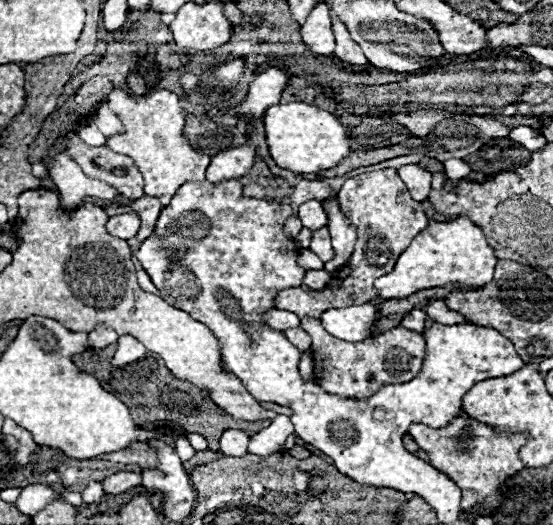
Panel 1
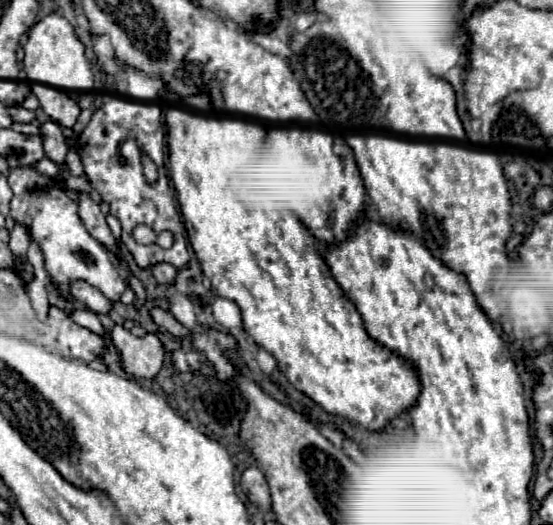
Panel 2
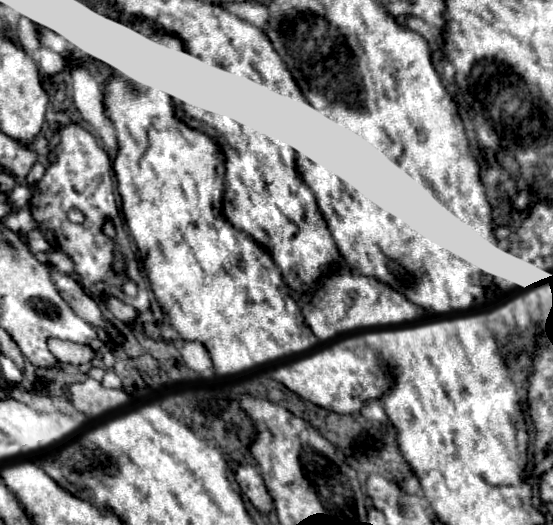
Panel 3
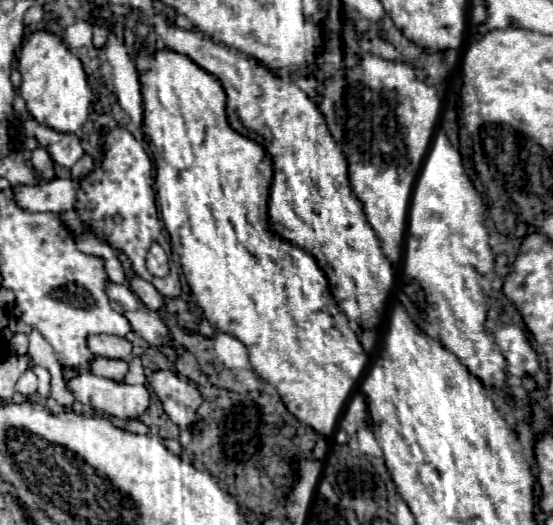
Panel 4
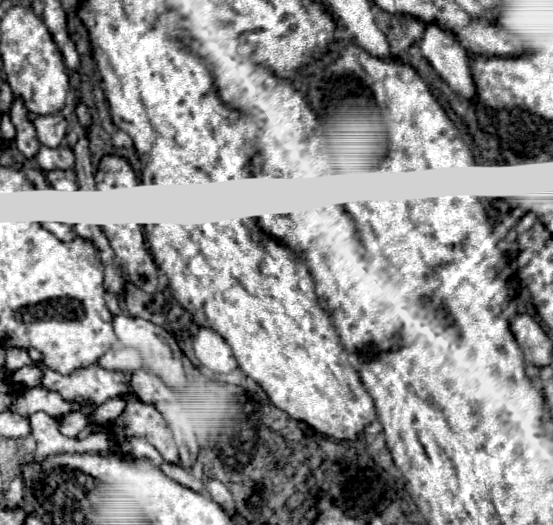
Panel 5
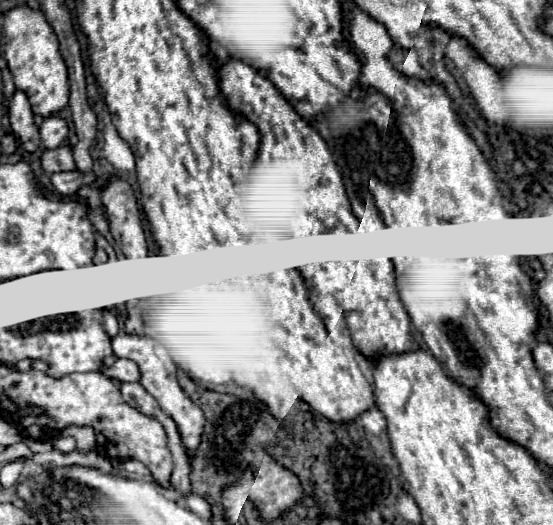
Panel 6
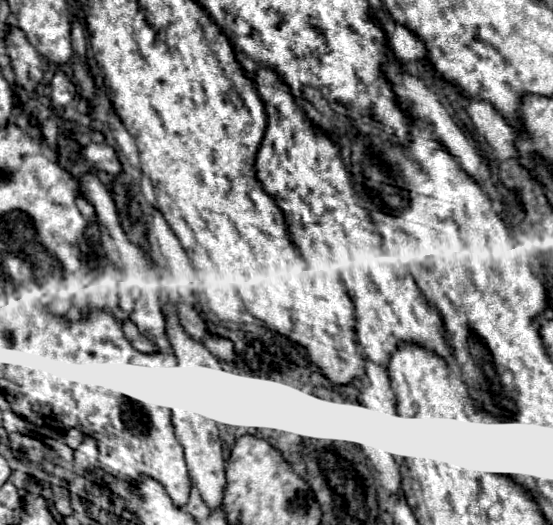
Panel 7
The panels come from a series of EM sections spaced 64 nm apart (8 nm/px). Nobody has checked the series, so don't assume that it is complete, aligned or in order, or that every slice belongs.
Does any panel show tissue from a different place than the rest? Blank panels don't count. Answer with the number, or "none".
1

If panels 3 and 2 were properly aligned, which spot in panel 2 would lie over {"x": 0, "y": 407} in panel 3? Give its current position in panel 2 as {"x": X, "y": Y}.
{"x": 21, "y": 356}

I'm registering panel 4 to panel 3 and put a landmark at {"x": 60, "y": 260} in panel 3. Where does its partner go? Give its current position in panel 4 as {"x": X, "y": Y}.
{"x": 100, "y": 254}

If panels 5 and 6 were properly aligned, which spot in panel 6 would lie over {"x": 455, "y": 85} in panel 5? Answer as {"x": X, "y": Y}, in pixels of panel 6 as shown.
{"x": 478, "y": 91}

